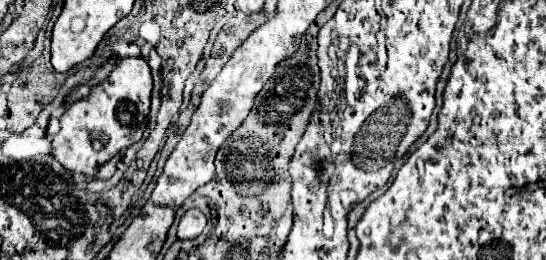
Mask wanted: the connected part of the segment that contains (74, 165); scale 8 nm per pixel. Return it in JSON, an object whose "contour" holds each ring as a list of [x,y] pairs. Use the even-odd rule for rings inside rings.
{"contour":[[[144,57],[122,59],[106,81],[92,87],[86,99],[72,103],[60,117],[60,133],[52,141],[52,155],[68,171],[94,177],[96,171],[118,151],[142,139],[142,133],[148,125],[150,93],[152,75],[148,61]]]}

